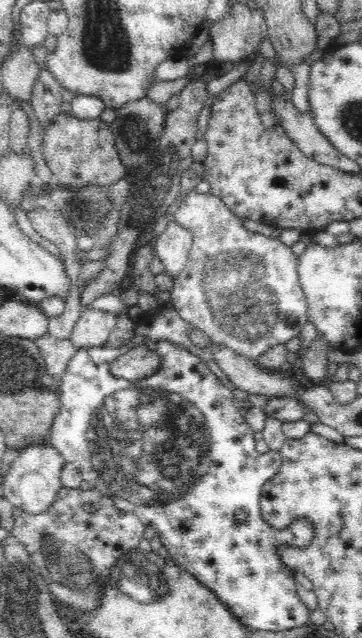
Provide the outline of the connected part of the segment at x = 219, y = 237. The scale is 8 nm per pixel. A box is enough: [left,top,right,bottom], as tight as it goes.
[171,189,307,360]

